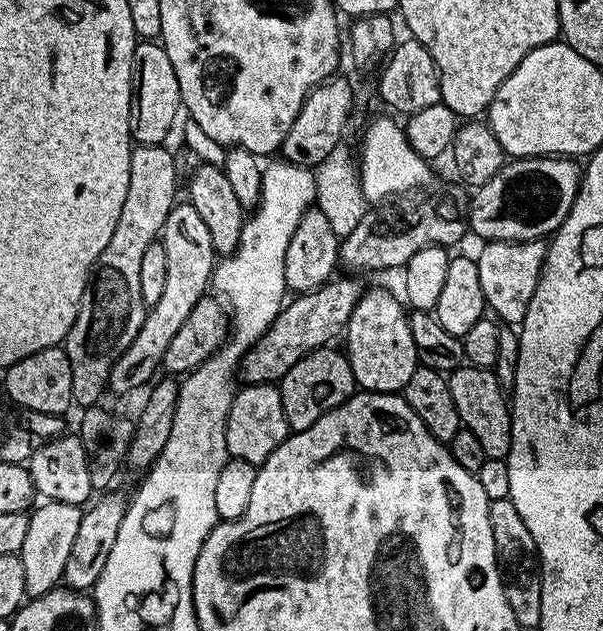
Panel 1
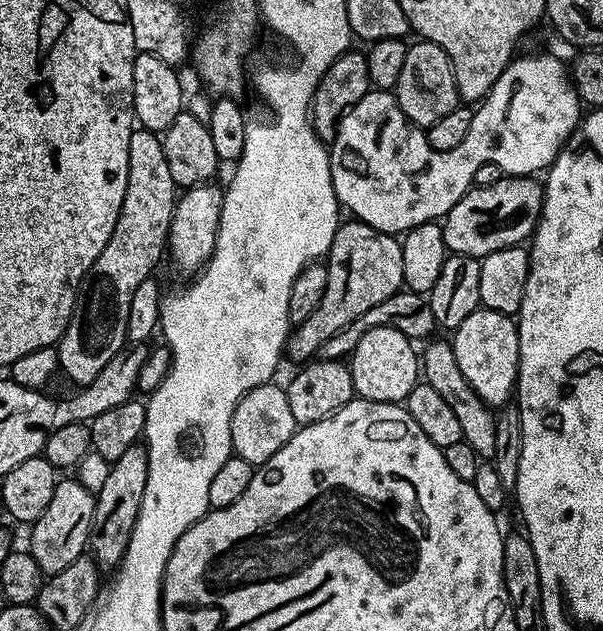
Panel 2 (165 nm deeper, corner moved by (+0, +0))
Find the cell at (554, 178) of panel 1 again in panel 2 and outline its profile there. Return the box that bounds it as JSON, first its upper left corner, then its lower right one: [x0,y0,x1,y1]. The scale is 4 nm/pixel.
[443,175,544,258]

